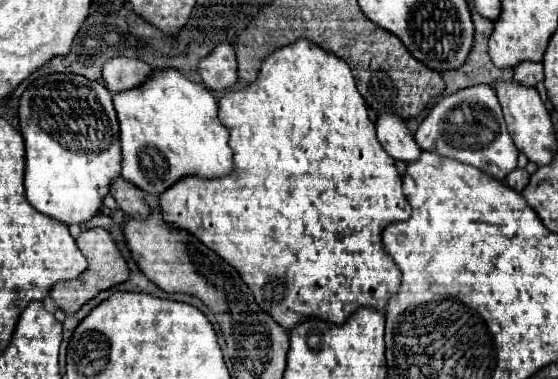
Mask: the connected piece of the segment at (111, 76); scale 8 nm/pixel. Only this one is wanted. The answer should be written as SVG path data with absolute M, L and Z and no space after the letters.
M110 58L102 64L102 80L110 92L120 92L126 88L140 86L150 74L150 66L138 58Z

